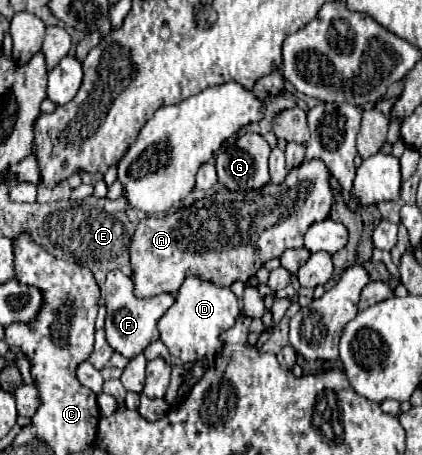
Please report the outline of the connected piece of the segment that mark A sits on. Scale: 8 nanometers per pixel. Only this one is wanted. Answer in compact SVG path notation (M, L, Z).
M305 160L301 166L293 168L281 184L267 184L259 190L249 192L219 190L217 194L197 200L191 206L181 208L165 218L141 220L131 240L135 296L151 298L163 292L177 294L177 290L189 276L197 276L217 286L231 286L237 280L247 282L267 260L279 258L289 248L301 248L305 230L329 216L329 210L333 206L333 190L329 178L331 174L321 160Z

